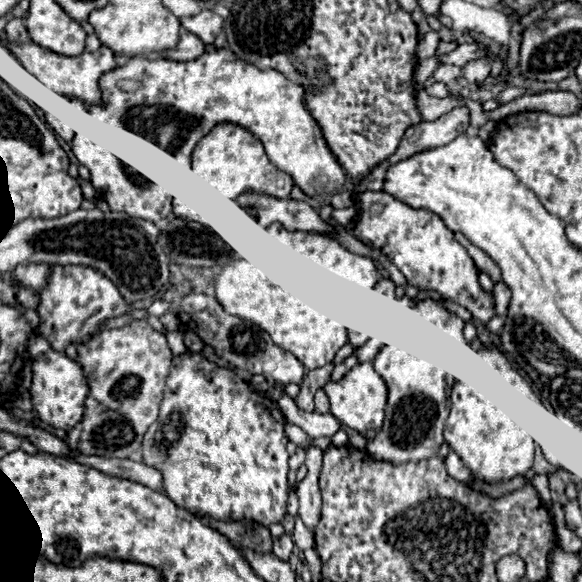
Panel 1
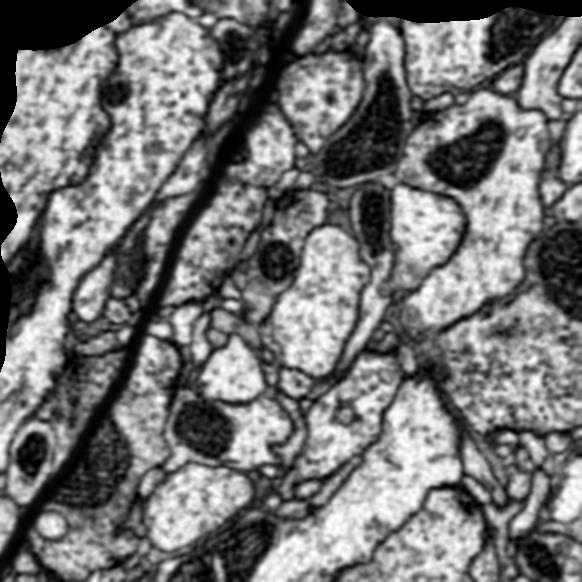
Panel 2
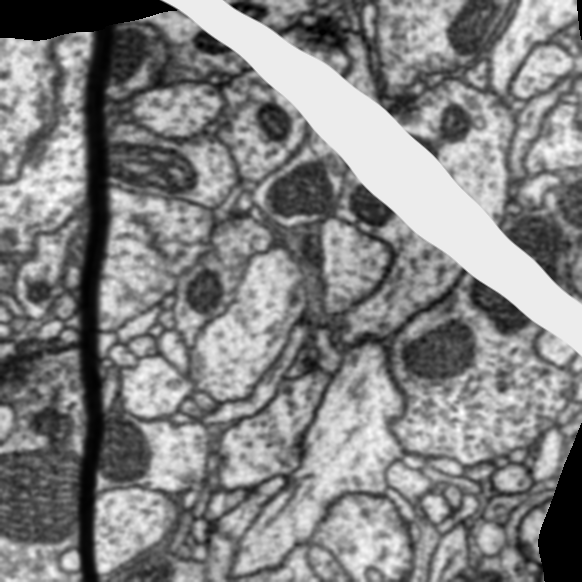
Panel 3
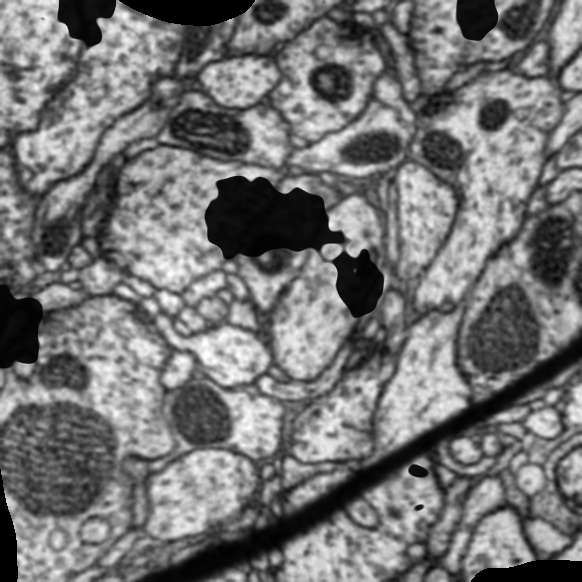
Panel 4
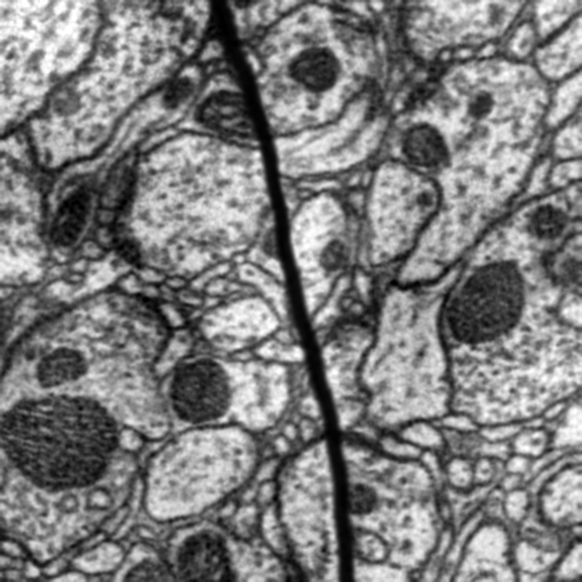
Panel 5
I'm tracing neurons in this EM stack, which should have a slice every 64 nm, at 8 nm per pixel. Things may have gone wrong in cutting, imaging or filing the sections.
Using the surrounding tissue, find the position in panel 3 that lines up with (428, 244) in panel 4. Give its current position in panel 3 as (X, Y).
(358, 287)

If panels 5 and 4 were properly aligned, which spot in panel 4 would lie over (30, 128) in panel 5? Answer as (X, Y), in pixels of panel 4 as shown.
(18, 142)

